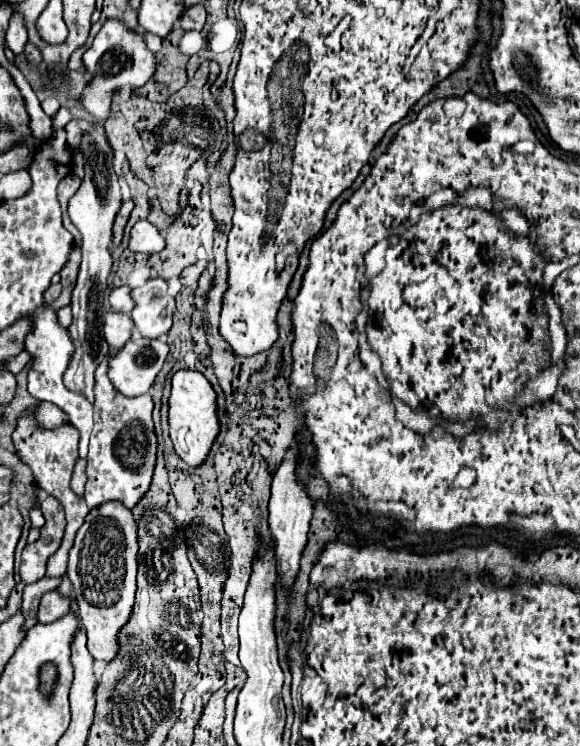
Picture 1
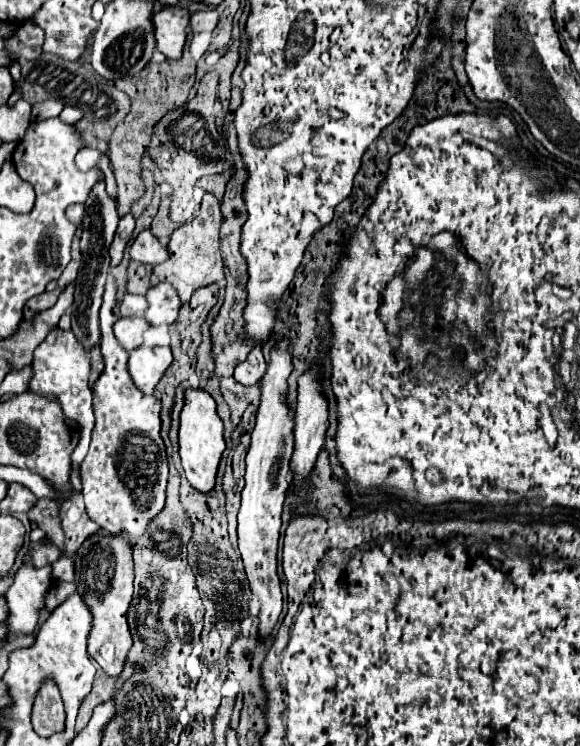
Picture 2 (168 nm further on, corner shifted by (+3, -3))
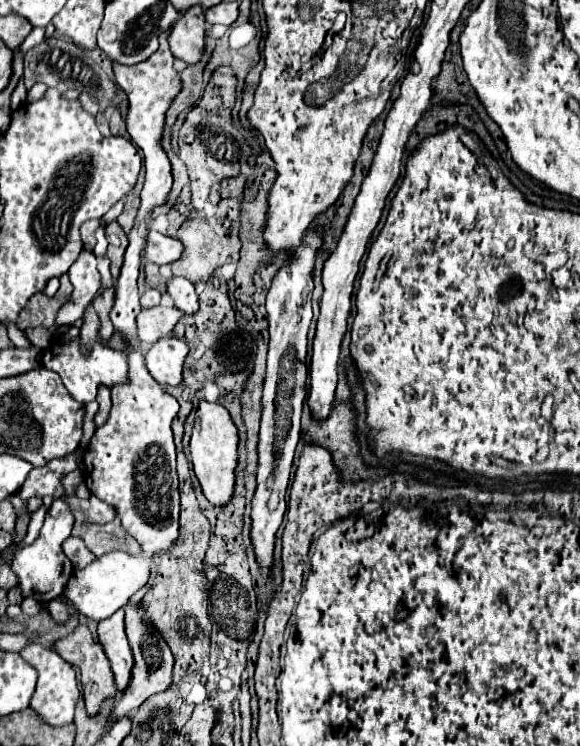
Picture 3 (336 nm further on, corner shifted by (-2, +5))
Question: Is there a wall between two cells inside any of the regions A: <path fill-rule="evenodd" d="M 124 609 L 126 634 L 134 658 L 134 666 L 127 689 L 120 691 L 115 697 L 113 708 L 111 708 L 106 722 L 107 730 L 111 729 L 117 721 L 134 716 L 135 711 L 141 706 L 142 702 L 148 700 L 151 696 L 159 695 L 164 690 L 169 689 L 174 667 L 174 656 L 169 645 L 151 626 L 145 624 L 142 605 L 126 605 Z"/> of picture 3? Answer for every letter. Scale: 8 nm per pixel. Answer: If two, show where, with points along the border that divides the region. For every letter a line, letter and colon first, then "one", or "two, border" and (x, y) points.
A: one

